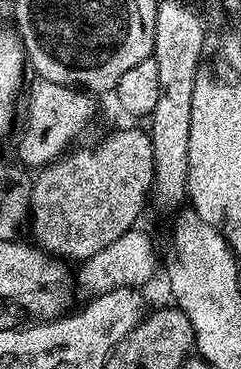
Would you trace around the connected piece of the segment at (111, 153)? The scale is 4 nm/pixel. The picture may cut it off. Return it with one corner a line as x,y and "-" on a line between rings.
129,127
126,131
113,131
94,147
76,150
70,150
61,158
40,168
33,179
30,195
32,242
45,254
62,261
84,261
94,257
95,253
106,248
121,234
134,230
138,226
137,218
140,217
145,203
147,207
150,202
153,190
153,150
148,130
141,128
140,131
137,127

